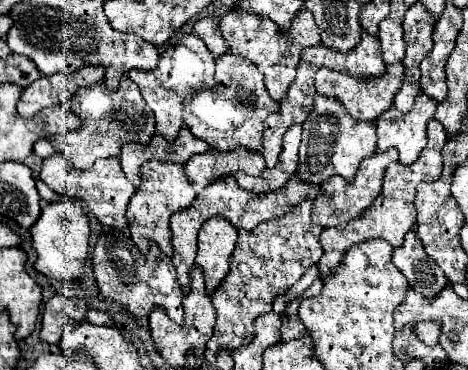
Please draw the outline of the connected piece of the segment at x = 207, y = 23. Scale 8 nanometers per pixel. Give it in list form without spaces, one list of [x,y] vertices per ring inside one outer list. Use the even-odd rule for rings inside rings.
[[[205,16],[195,22],[195,34],[207,44],[211,54],[215,58],[223,56],[229,52],[229,44],[223,40],[221,30],[219,30],[219,18],[215,16]]]

